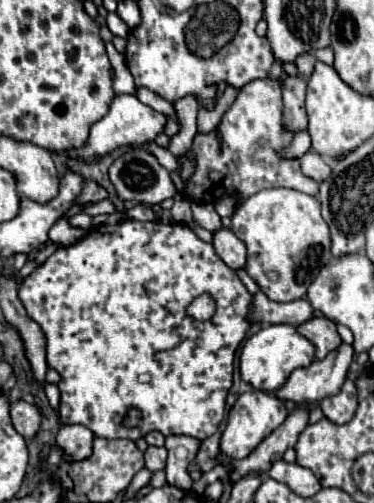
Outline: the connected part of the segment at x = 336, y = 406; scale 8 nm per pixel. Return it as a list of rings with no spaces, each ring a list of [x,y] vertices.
[[[345,380],[341,392],[337,396],[329,396],[319,402],[325,418],[333,424],[347,424],[353,420],[357,412],[357,388],[353,380]]]

